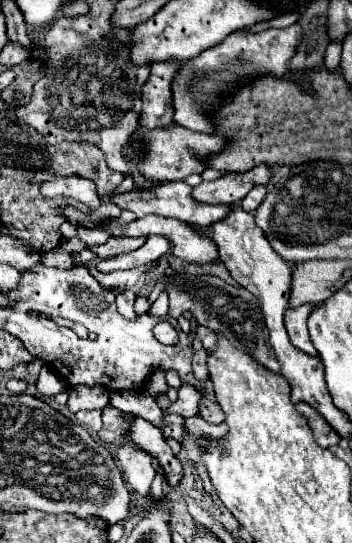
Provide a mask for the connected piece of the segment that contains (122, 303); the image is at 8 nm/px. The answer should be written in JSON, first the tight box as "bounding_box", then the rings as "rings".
{"bounding_box":[117,290,137,320],"rings":[[[133,290],[117,292],[117,310],[127,320],[135,320],[137,318],[137,314],[135,314],[135,298],[137,298],[137,294]]]}

